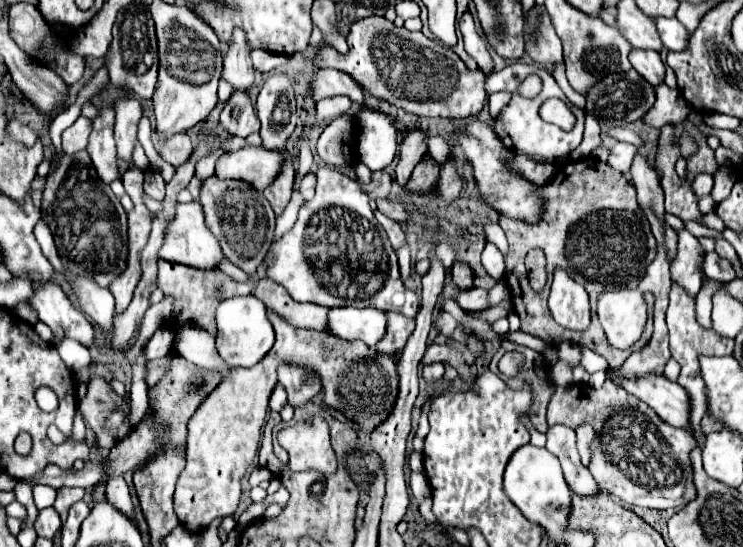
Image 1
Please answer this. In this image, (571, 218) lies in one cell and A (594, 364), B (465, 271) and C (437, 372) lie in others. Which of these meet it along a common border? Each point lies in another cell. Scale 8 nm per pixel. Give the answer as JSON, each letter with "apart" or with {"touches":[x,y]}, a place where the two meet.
{"A":{"touches":[598,353]},"B":"apart","C":"apart"}

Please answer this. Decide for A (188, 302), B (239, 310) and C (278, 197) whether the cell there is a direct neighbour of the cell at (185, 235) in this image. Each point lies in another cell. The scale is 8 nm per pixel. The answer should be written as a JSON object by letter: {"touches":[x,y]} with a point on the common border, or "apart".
{"A":{"touches":[188,265]},"B":"apart","C":"apart"}

